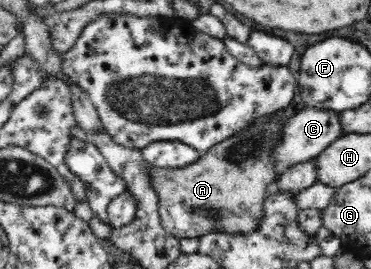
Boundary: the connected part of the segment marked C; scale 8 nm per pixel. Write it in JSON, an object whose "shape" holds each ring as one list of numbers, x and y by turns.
{"shape":[[315,107,302,109,298,115,294,115,284,126,281,140,275,147,274,162,276,162,276,171,281,174,289,167,313,158,317,159,324,149,343,135,343,127,338,111,333,109,316,109]]}

